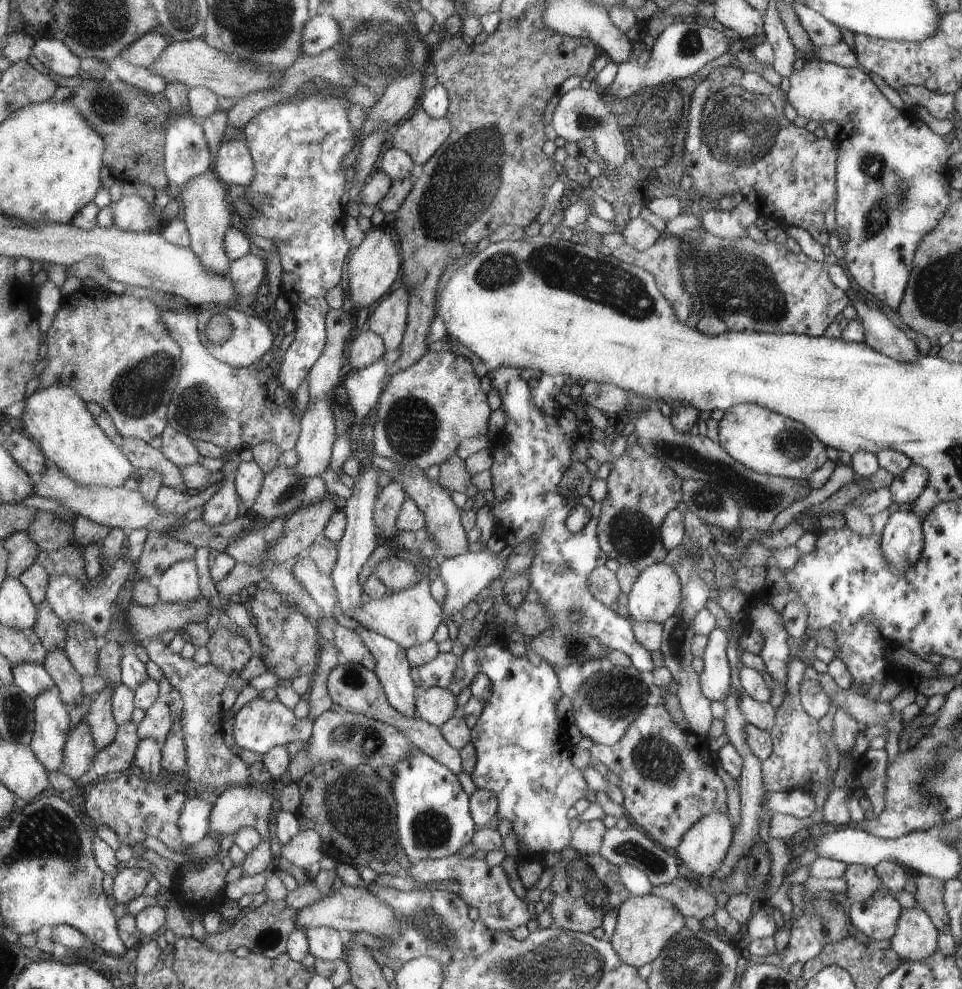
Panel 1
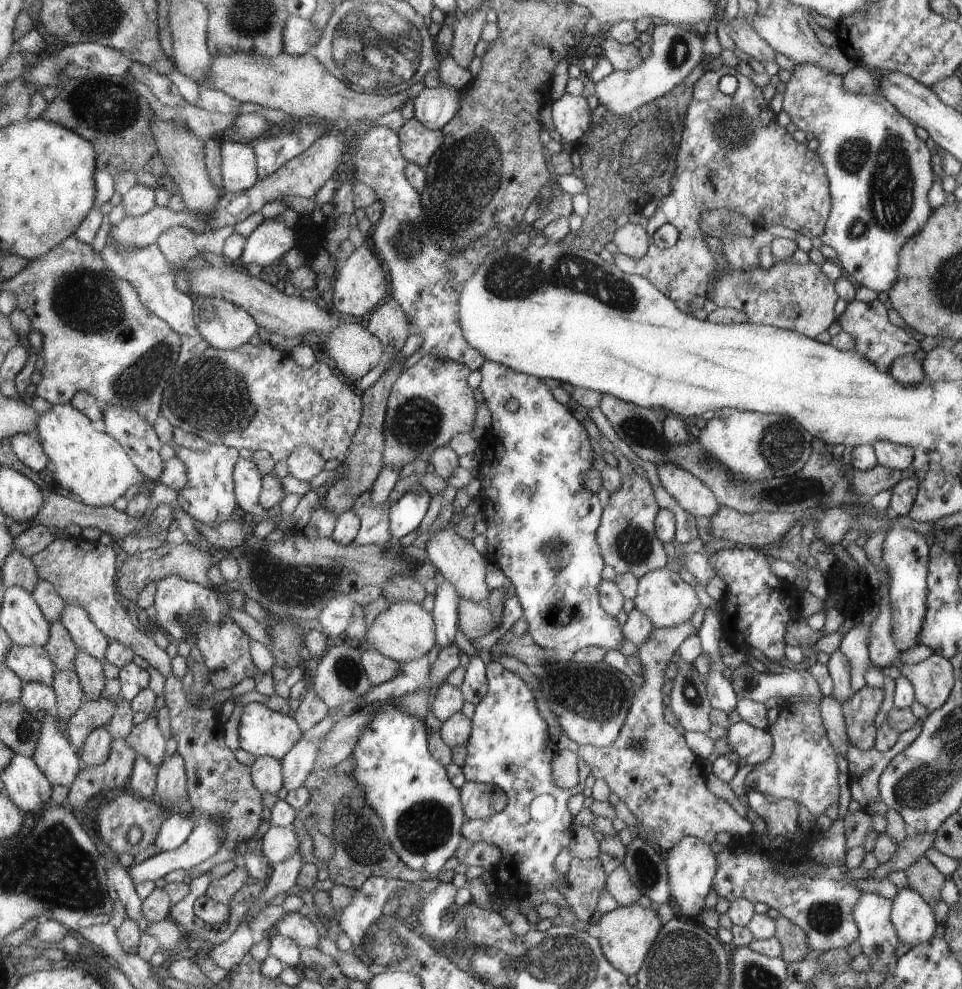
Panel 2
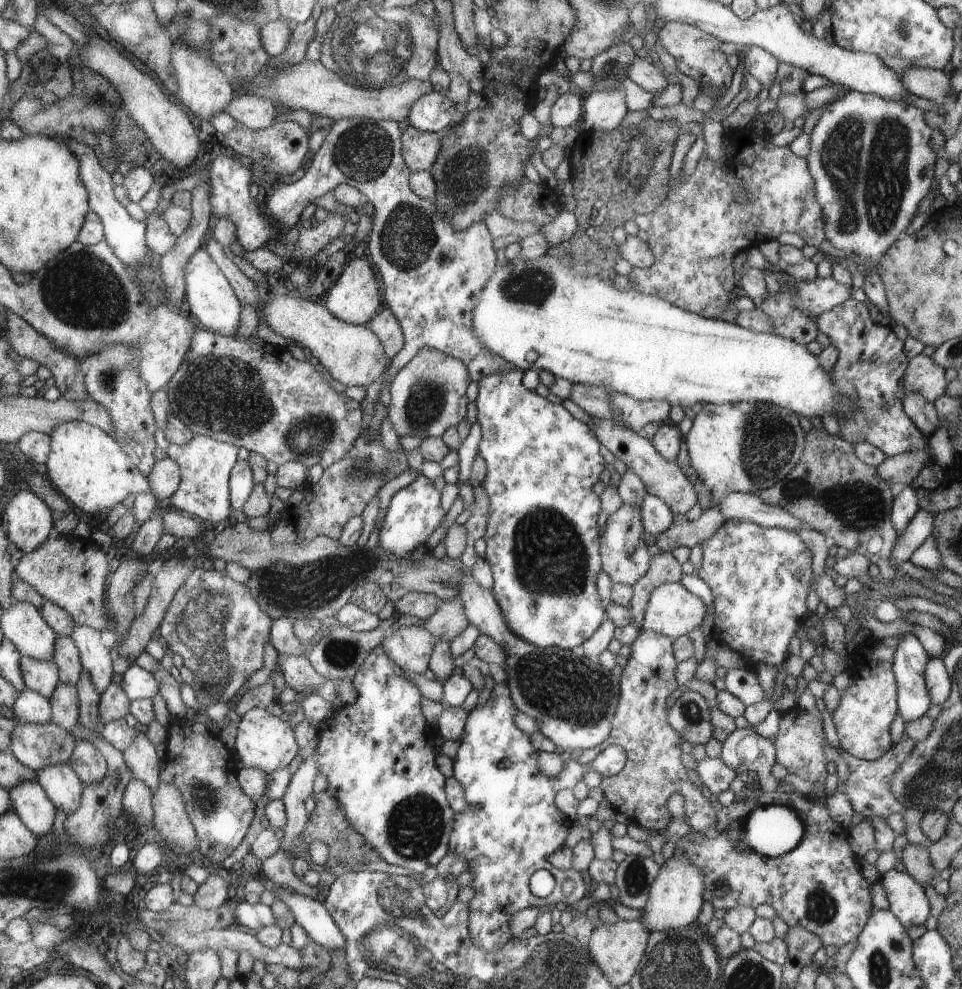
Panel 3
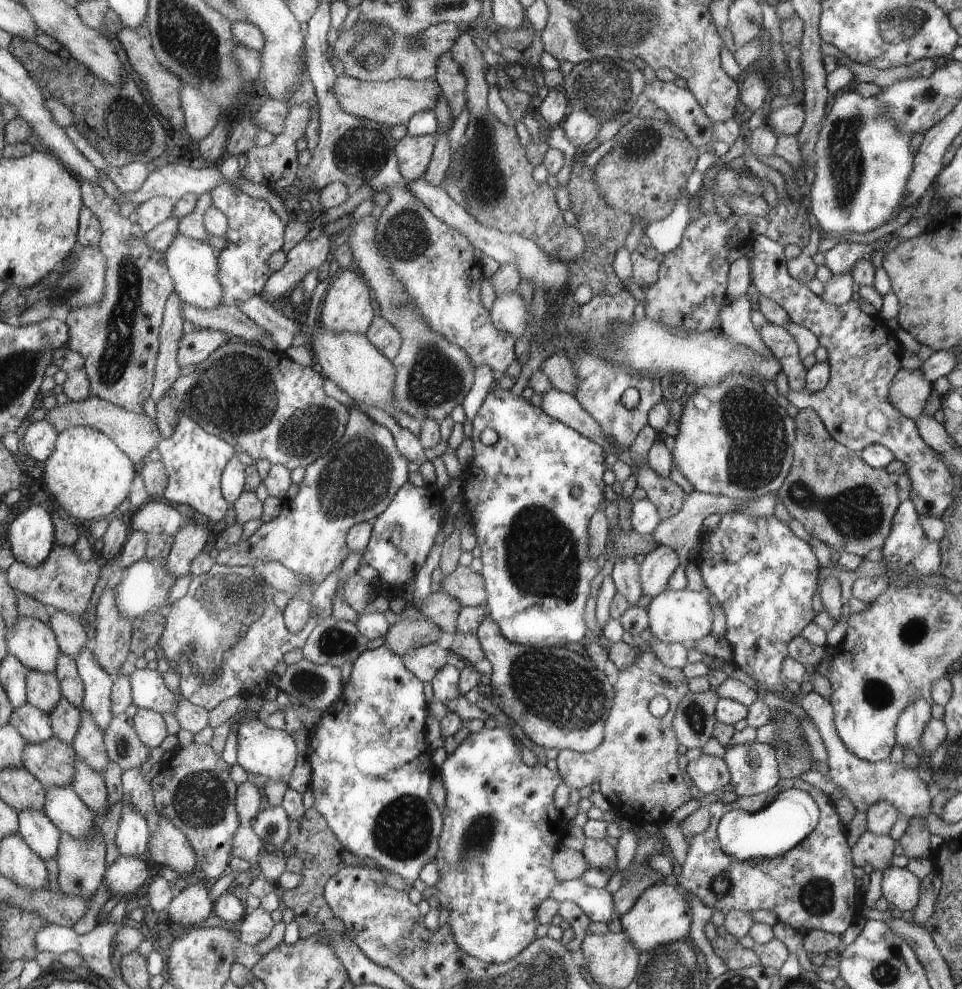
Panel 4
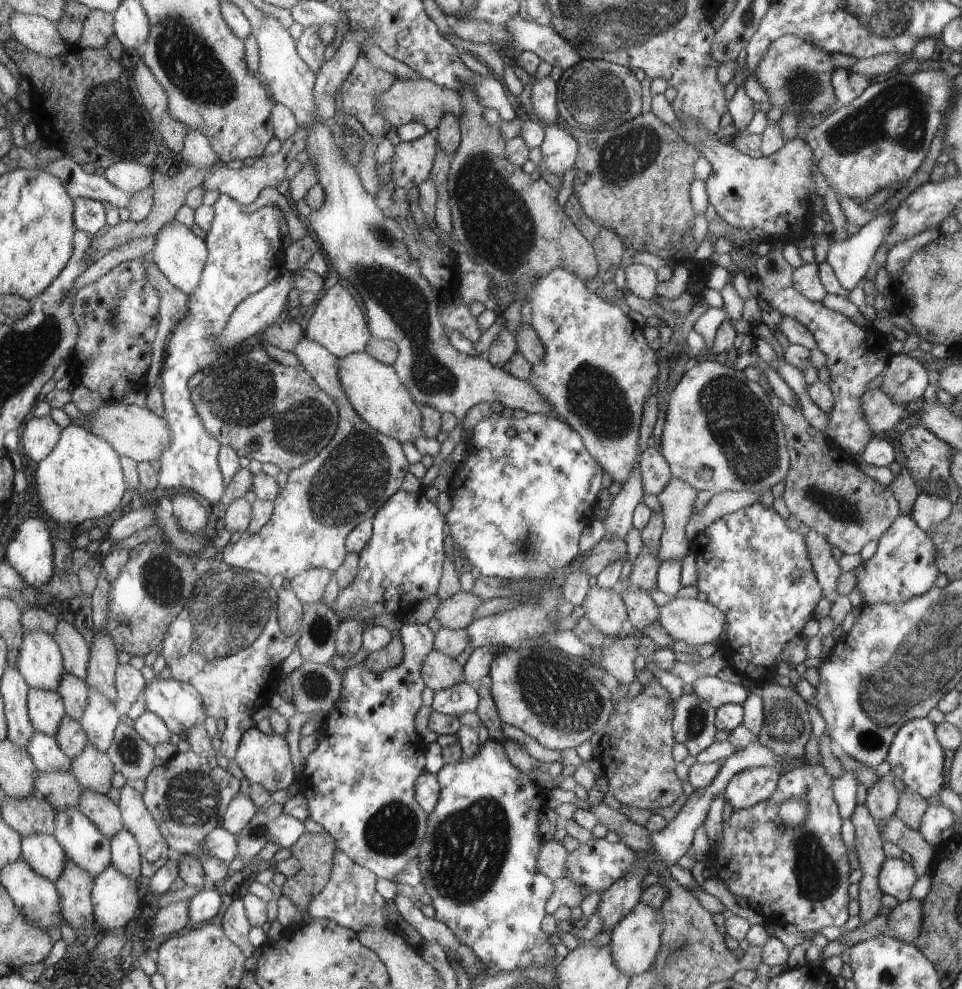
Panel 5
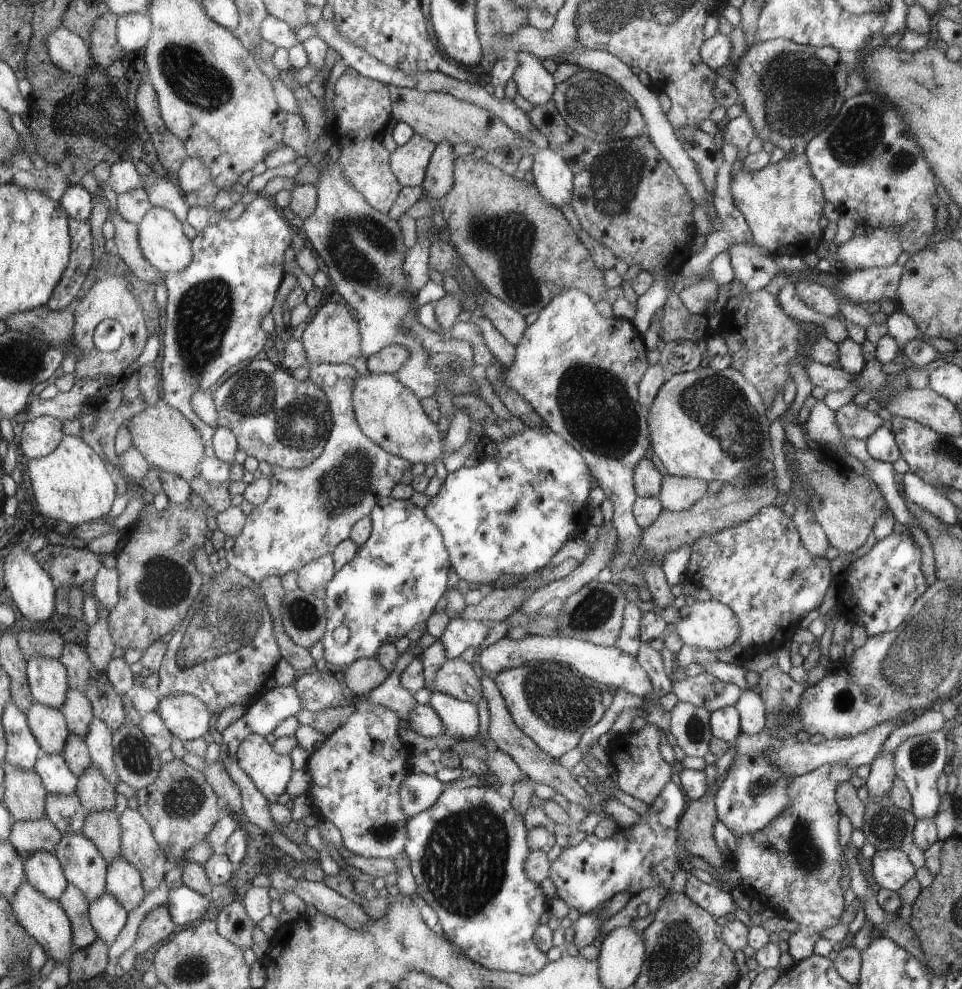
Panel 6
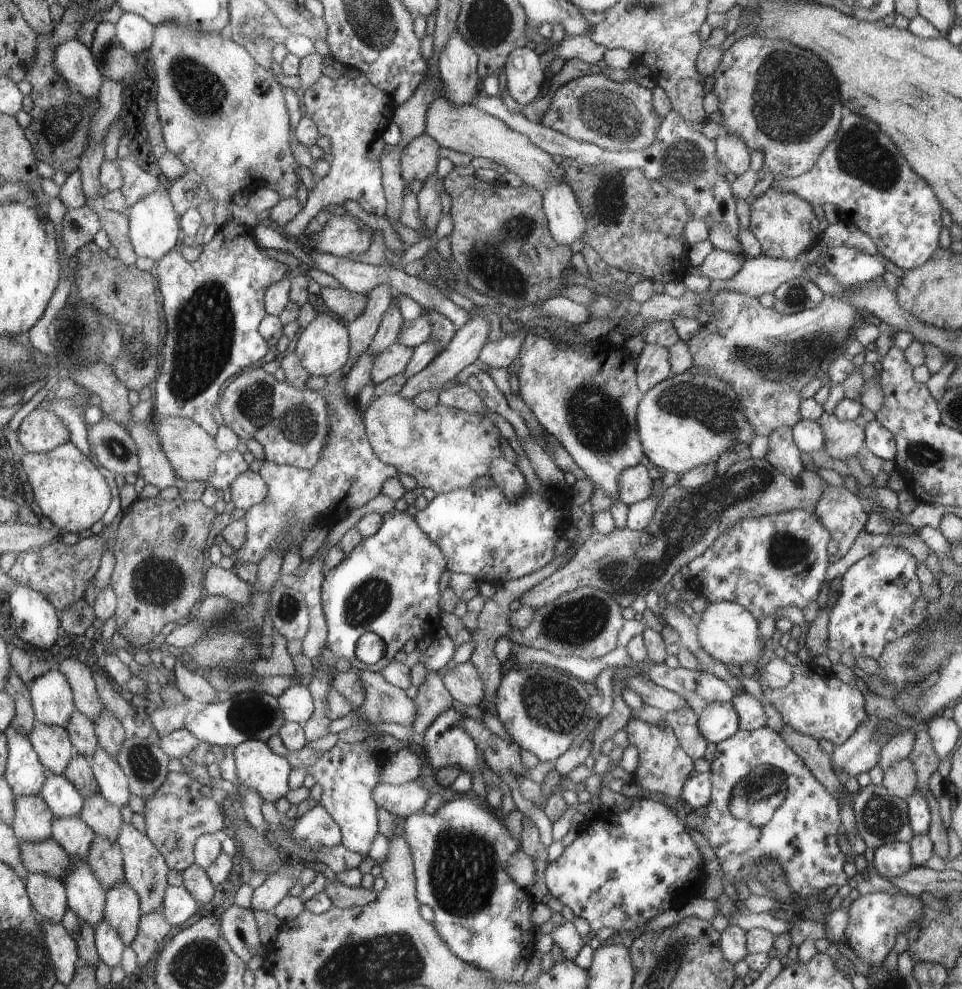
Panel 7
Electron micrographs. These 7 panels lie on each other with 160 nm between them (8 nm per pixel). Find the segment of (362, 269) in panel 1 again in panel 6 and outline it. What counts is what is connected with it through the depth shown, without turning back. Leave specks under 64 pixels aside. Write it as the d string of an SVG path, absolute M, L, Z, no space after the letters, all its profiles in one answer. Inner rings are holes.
M326 302L316 316L308 322L308 326L304 328L302 336L304 351L306 352L307 362L328 362L329 364L343 364L352 366L357 374L364 376L368 374L368 361L363 353L363 334L358 332L358 324L354 322L354 318L350 316L350 312L346 310L346 306L336 304L336 302Z

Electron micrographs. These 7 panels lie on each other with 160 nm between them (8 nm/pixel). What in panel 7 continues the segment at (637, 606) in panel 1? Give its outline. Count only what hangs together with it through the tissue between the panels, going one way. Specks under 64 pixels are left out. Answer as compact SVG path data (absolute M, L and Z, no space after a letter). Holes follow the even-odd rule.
M708 601L701 616L702 618L696 626L696 634L702 650L709 656L723 664L738 664L741 667L744 664L756 665L762 658L765 644L758 632L758 622L746 608L734 602L714 603Z

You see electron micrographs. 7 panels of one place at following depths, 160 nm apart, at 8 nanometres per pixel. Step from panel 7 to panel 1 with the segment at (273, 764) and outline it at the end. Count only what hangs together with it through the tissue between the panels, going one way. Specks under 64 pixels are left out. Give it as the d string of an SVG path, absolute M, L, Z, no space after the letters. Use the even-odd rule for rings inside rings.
M259 696L244 704L241 710L235 714L233 735L238 747L264 756L278 745L288 746L290 742L296 742L296 740L307 743L313 728L314 720L308 717L300 720L294 716L294 712L290 708L282 706L279 700L268 702Z

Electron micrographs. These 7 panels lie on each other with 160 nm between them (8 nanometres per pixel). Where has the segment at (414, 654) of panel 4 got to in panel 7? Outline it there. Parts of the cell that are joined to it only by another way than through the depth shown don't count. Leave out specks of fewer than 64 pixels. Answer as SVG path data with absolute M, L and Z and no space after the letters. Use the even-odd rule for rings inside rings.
M469 661L449 669L443 678L443 684L453 700L466 706L478 705L485 696L482 680Z

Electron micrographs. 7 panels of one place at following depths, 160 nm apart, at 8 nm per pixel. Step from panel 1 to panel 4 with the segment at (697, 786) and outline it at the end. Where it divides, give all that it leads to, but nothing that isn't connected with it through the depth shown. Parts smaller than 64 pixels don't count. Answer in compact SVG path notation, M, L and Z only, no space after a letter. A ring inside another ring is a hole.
M640 651L636 660L620 670L615 680L615 706L612 706L610 717L607 719L603 744L588 753L578 753L569 749L560 751L556 758L557 773L563 775L564 784L570 788L582 789L598 782L601 786L600 792L608 799L613 812L633 825L660 826L664 824L664 818L670 820L672 812L692 798L690 788L684 782L684 774L678 770L678 750L676 750L678 740L672 726L676 710L689 692L688 679L682 669L677 670L663 664L659 658L656 658L654 652ZM660 695L670 701L670 709L665 716L652 716L649 710L650 701Z

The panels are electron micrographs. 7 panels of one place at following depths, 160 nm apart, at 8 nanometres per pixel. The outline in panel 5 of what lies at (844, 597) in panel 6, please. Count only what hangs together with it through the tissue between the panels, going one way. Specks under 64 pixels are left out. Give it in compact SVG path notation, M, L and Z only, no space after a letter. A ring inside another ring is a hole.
M900 514L890 529L878 540L874 556L862 566L854 570L856 587L864 594L864 606L872 606L876 602L901 604L914 596L921 596L935 587L939 571L934 564L936 546L931 536L920 530L911 514Z

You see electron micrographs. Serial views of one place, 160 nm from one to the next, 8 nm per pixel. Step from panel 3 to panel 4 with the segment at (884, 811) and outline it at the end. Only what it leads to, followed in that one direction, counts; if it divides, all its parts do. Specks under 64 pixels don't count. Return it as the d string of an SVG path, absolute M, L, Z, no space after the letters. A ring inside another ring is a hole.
M814 690L804 694L800 698L799 705L802 706L806 714L814 723L820 736L824 740L824 746L828 752L828 770L829 776L832 776L834 784L842 792L842 798L846 797L853 804L856 811L866 812L872 804L886 800L894 806L901 815L908 818L918 816L927 818L930 812L930 800L932 792L928 790L927 782L924 780L922 771L916 771L908 768L904 760L891 761L890 759L872 763L854 756L850 753L842 740L838 737L835 728L835 713L832 704L826 697L820 696Z

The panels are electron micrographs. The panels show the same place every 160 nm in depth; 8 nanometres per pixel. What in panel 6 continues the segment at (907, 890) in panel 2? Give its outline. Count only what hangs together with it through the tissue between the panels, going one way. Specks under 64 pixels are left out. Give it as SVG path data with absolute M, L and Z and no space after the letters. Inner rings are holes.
M907 849L877 851L871 861L876 883L891 891L898 891L915 878L917 872L908 858Z

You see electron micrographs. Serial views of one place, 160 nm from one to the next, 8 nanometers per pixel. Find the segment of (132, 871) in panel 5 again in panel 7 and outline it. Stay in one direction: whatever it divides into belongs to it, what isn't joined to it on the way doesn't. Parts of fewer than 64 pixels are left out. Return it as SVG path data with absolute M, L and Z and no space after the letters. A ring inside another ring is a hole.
M128 882L106 890L106 913L103 920L108 920L112 928L120 932L125 946L131 946L136 938L140 921L140 898Z

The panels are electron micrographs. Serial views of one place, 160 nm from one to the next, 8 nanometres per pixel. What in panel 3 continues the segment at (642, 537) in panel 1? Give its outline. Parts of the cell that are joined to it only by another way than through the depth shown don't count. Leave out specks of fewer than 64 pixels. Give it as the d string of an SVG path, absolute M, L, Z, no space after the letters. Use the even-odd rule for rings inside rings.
M623 505L607 518L607 527L601 530L603 535L602 567L610 576L613 583L634 586L639 578L642 578L650 569L652 558L647 552L641 536L646 533L642 524L642 511L640 507Z

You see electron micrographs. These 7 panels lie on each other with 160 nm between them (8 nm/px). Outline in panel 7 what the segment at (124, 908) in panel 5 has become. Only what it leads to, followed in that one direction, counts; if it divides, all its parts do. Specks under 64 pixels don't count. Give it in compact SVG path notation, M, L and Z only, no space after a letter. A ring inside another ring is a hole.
M103 920L94 926L95 946L99 961L114 969L122 963L122 954L125 949L120 938L120 932L110 926L108 920Z

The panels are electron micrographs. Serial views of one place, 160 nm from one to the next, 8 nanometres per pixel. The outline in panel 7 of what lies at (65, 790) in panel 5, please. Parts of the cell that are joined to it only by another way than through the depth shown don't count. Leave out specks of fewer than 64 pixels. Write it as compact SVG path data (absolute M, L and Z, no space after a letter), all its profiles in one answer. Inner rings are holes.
M60 816L52 822L51 838L74 858L87 858L90 844L97 836L80 816Z

